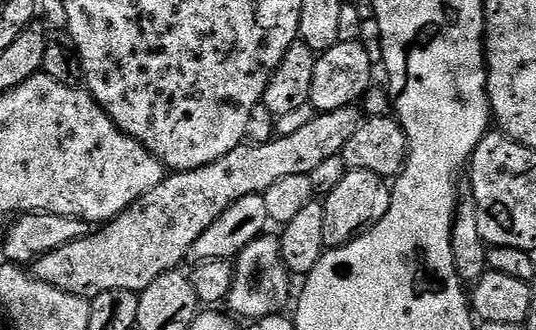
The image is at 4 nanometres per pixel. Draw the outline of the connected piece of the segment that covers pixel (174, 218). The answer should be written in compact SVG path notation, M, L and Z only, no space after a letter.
M358 105L342 106L330 112L320 113L309 120L300 131L283 137L272 137L272 142L263 142L260 146L244 144L238 146L229 156L221 156L221 160L213 160L213 164L171 172L164 177L157 188L144 194L139 201L134 202L127 211L119 214L114 220L100 225L96 232L88 232L85 237L73 240L61 248L53 248L53 252L45 252L33 264L33 273L37 280L45 284L53 284L53 288L61 288L61 292L69 292L73 296L81 296L92 300L103 292L114 290L131 290L142 292L157 280L157 276L167 274L171 270L179 270L182 262L188 261L193 244L197 244L197 236L221 216L237 200L250 194L263 194L277 180L294 174L309 174L313 168L318 168L322 162L330 158L338 158L343 153L345 144L349 144L349 136L357 132L357 128L364 122L364 115Z

